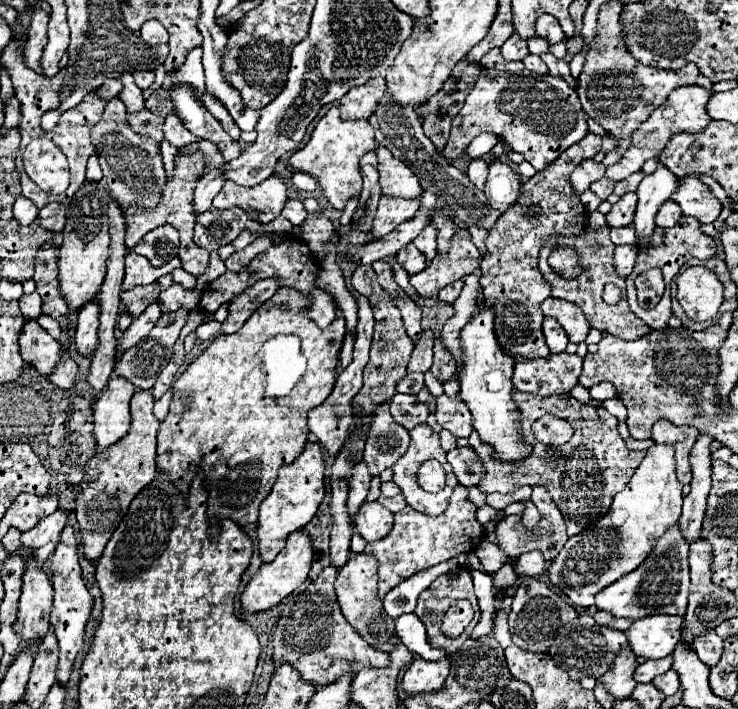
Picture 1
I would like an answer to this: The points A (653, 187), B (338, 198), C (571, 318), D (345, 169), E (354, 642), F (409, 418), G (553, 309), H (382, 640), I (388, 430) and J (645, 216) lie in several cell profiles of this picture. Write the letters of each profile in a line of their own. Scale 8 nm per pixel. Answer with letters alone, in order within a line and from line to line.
A J
B D
C G
E
F
H
I

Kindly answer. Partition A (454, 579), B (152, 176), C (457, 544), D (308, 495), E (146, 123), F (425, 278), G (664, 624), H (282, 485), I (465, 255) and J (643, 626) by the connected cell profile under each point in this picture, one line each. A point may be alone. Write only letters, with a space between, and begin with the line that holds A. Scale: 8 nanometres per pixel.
A
B
C
D H
E
F I
G J

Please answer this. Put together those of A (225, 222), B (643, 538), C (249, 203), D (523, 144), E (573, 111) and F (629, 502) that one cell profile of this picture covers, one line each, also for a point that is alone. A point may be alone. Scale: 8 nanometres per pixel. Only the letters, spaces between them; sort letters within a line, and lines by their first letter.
A
B F
C
D E

